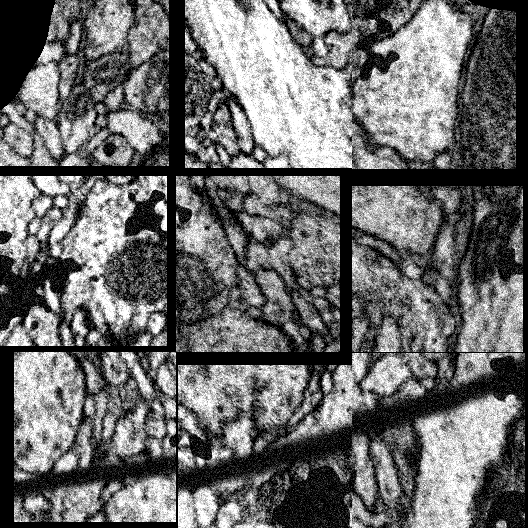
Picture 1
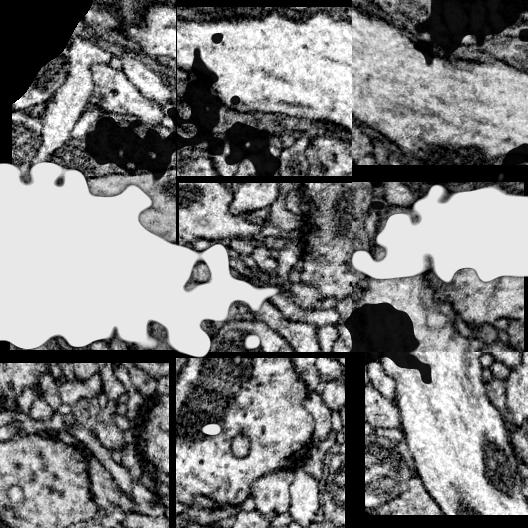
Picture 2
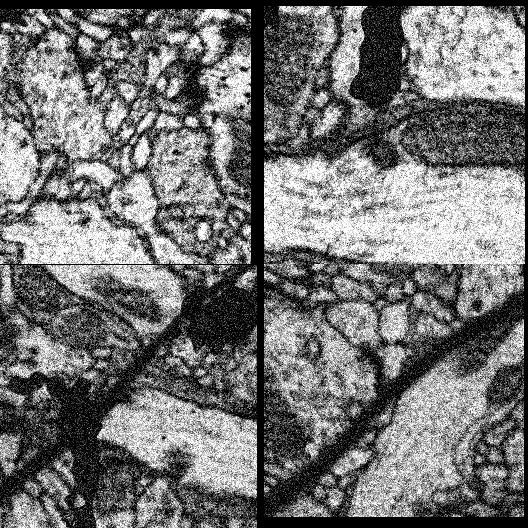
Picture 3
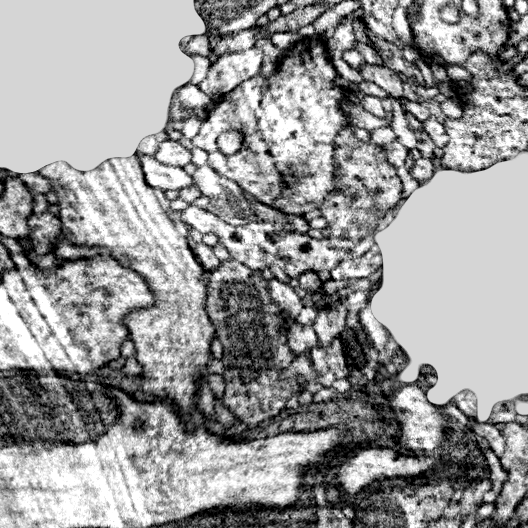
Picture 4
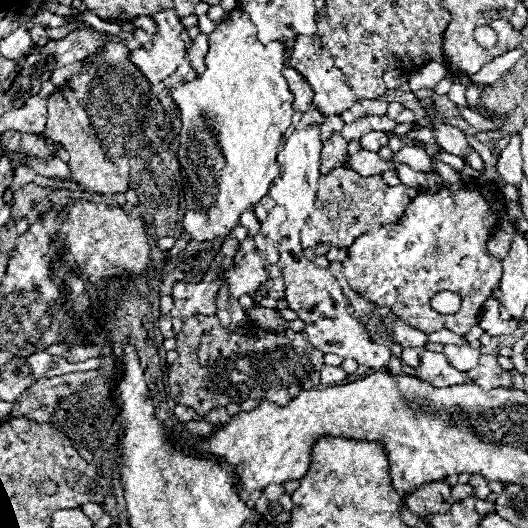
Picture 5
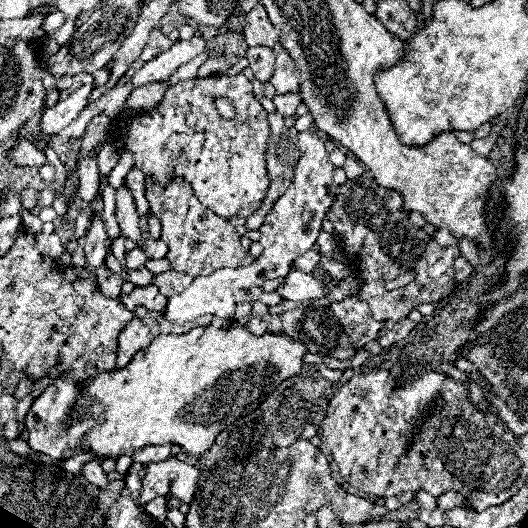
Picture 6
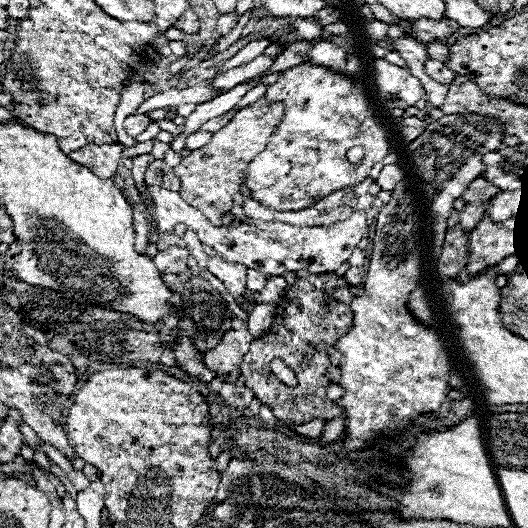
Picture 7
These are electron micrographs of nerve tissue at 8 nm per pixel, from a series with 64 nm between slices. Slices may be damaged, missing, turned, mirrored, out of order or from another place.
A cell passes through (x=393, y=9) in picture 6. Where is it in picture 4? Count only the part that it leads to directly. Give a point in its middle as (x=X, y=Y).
(x=44, y=229)

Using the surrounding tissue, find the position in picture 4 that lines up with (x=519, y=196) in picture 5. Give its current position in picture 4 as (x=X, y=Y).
(x=299, y=27)

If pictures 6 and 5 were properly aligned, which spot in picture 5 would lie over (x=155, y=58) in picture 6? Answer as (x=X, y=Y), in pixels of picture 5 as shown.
(x=526, y=271)

